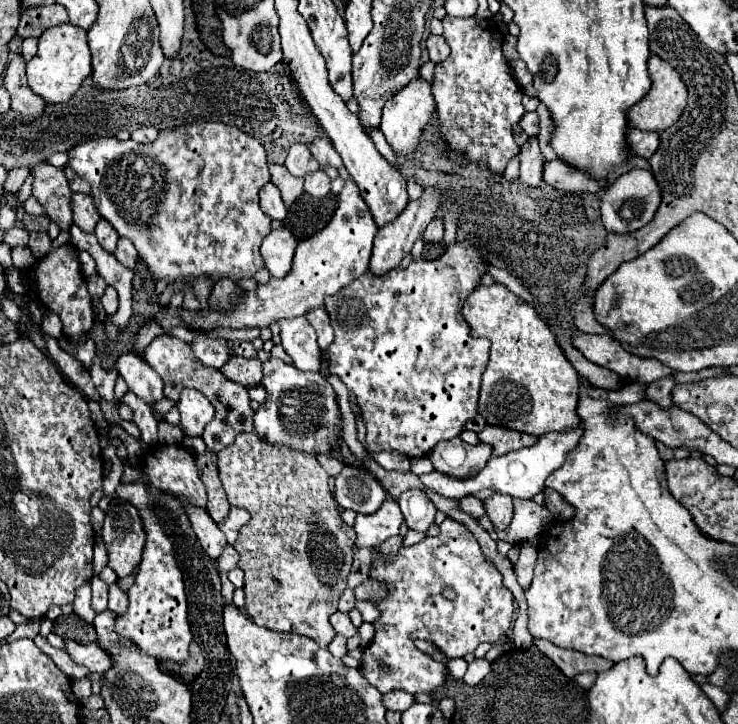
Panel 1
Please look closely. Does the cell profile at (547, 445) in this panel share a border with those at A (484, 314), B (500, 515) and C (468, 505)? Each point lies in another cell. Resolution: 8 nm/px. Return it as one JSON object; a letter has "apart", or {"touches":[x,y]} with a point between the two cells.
{"A":{"touches":[561,430]},"B":{"touches":[504,493]},"C":{"touches":[465,496]}}

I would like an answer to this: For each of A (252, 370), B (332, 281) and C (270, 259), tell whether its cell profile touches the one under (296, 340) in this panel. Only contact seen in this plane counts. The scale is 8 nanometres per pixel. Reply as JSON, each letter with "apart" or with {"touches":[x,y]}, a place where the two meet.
{"A":"apart","B":{"touches":[291,317]},"C":"apart"}

